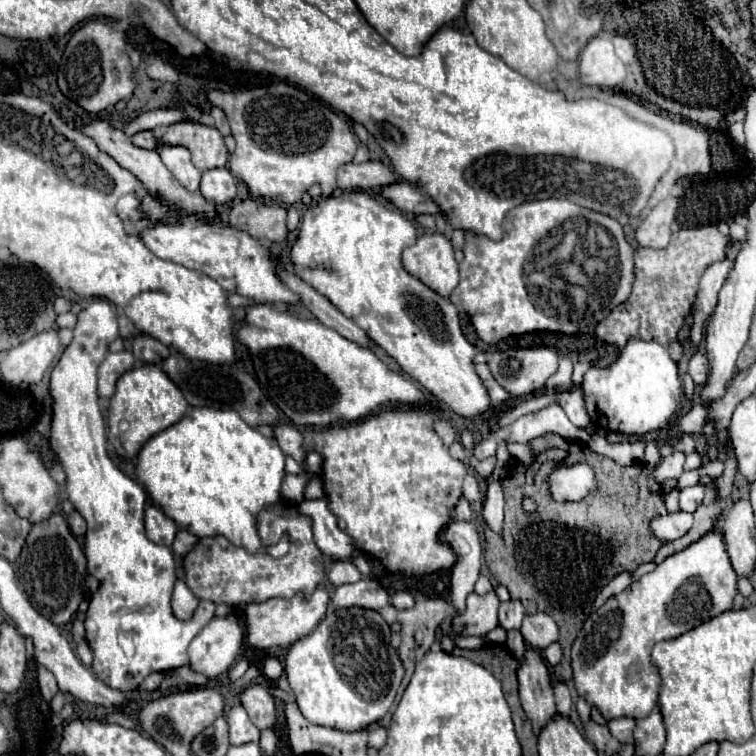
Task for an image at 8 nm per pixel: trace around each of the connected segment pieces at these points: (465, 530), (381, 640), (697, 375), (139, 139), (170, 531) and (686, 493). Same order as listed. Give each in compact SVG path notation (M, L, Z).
M453 521L443 527L439 539L457 555L457 563L451 573L451 603L455 605L455 611L463 611L465 597L473 591L483 561L477 525L475 521Z
M331 607L311 635L291 645L285 675L309 721L353 733L383 719L395 701L405 667L391 645L389 625L377 611Z
M697 351L691 357L691 361L689 361L689 373L691 373L691 377L693 377L693 381L695 381L697 387L703 387L707 383L707 379L709 379L709 361L707 361L707 357L703 353Z
M139 131L133 135L133 143L137 147L145 147L145 149L155 149L157 147L157 139L153 135L153 131Z
M149 505L145 509L145 531L153 543L171 547L175 541L175 535L177 535L177 525L159 507Z
M695 485L695 487L687 487L679 493L679 505L683 511L687 513L695 513L701 503L703 503L703 495L705 495L705 489L701 485Z

